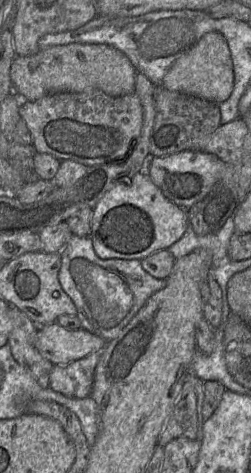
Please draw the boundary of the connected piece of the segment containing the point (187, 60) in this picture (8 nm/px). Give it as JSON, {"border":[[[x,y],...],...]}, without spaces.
{"border":[[[209,32],[184,55],[179,57],[165,74],[162,86],[169,91],[196,96],[221,103],[228,99],[234,86],[234,69],[226,38],[219,32]]]}

